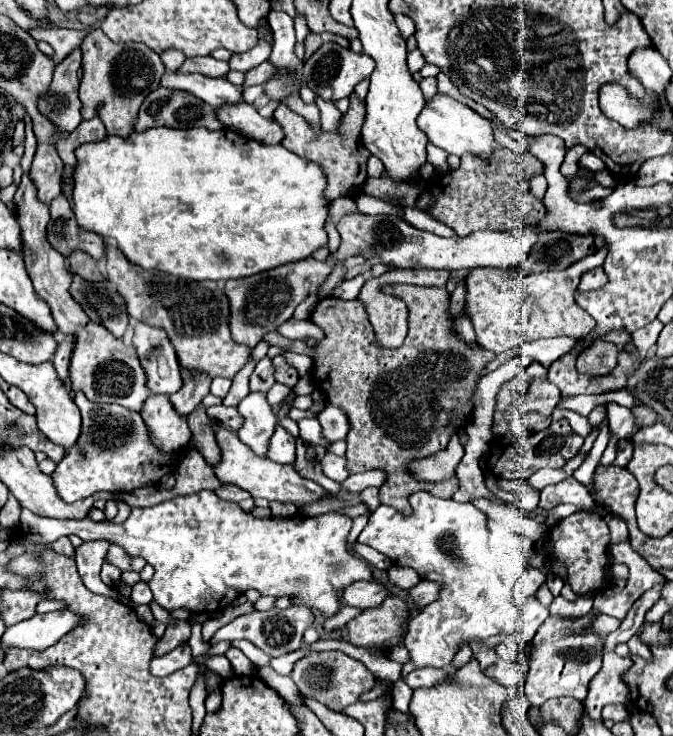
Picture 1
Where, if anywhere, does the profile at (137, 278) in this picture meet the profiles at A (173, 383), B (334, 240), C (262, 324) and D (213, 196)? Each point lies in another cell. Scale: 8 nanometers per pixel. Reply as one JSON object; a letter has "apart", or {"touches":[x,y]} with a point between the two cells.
{"A":{"touches":[167,335]},"B":"apart","C":{"touches":[229,320]},"D":{"touches":[155,268]}}

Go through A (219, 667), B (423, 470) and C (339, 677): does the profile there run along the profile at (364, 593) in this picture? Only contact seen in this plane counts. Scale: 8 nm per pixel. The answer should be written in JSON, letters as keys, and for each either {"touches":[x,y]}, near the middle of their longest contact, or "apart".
{"A":"apart","B":"apart","C":"apart"}

